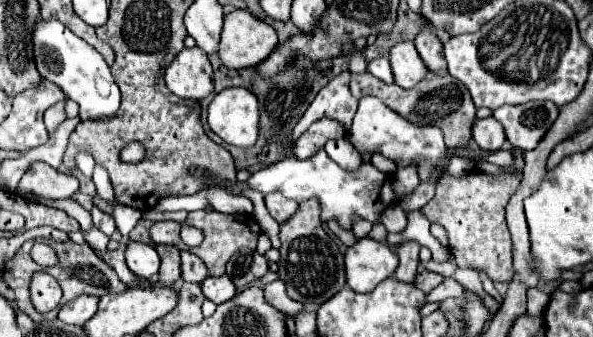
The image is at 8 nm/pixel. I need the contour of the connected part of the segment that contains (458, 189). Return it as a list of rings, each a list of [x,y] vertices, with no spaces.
[[[480,171],[468,173],[468,177],[444,177],[438,181],[436,195],[422,209],[432,223],[440,223],[448,233],[448,247],[458,265],[480,267],[488,273],[494,283],[512,281],[514,261],[512,261],[512,239],[506,227],[506,205],[516,193],[520,179],[516,175],[486,175]]]

